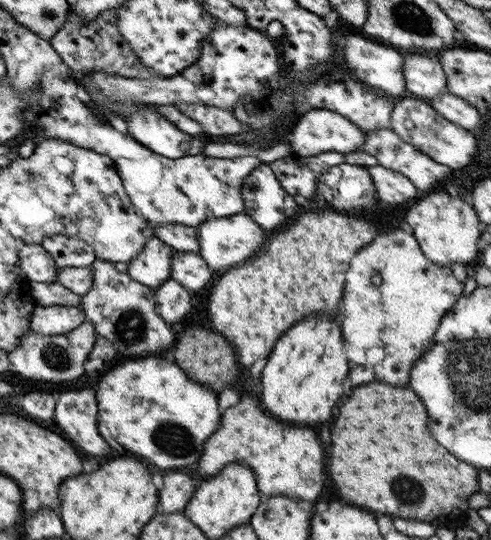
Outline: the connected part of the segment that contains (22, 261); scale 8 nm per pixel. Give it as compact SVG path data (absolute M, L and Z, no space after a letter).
M20 243L17 256L20 271L28 282L53 283L56 279L55 263L40 244Z

